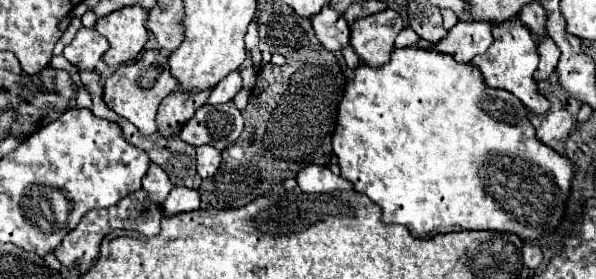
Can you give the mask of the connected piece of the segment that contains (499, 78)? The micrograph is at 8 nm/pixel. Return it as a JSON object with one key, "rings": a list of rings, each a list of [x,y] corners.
{"rings":[[[512,18],[502,24],[494,24],[494,42],[490,50],[484,54],[488,62],[476,62],[476,56],[472,58],[472,64],[476,64],[484,76],[484,84],[490,88],[502,88],[512,92],[528,110],[534,114],[546,114],[550,110],[550,102],[538,92],[534,70],[538,66],[538,52],[536,42],[532,40],[528,28],[520,22],[520,18]]]}

